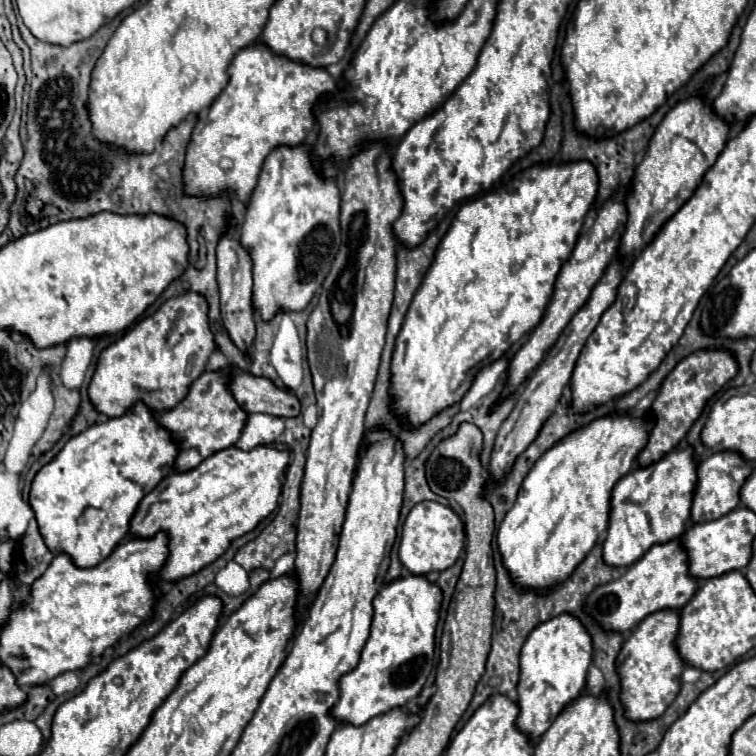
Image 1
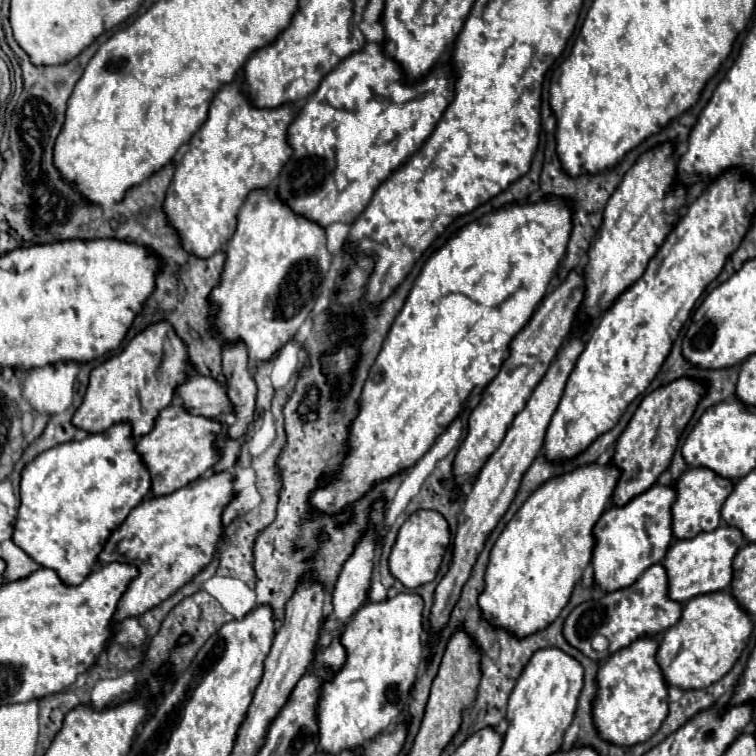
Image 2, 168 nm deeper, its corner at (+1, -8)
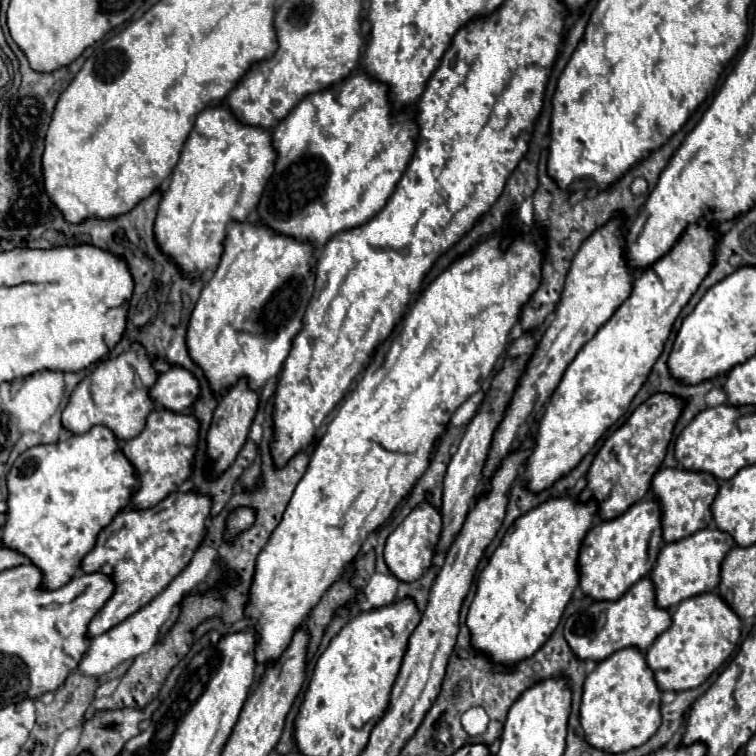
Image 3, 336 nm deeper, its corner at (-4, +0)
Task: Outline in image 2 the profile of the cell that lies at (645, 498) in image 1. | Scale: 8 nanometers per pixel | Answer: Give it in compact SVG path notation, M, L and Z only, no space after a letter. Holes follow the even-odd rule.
M653 485L639 497L631 499L623 507L611 507L601 515L593 527L595 547L591 565L595 571L595 585L603 591L619 591L631 587L639 575L663 561L667 547L673 539L671 531L671 505L675 501L673 487Z

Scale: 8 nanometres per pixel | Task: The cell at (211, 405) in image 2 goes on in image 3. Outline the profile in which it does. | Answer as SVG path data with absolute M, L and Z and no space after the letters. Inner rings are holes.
M170 367L150 389L150 397L166 409L186 411L200 399L200 383L184 367Z

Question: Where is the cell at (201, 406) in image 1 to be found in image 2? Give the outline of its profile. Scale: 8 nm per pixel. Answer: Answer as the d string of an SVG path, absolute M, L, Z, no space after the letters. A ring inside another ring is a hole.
M181 403L165 407L157 415L151 433L139 437L135 443L135 451L151 473L151 495L169 495L207 473L219 459L219 451L213 447L219 429L219 423L213 419L185 413Z

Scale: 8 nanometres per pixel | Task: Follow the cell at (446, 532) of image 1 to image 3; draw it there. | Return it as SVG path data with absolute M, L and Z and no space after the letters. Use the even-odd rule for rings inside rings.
M420 503L418 507L414 507L412 513L398 525L398 529L386 541L384 559L388 569L400 581L418 581L432 565L432 557L436 553L434 549L440 541L440 533L442 533L442 515L430 503Z

